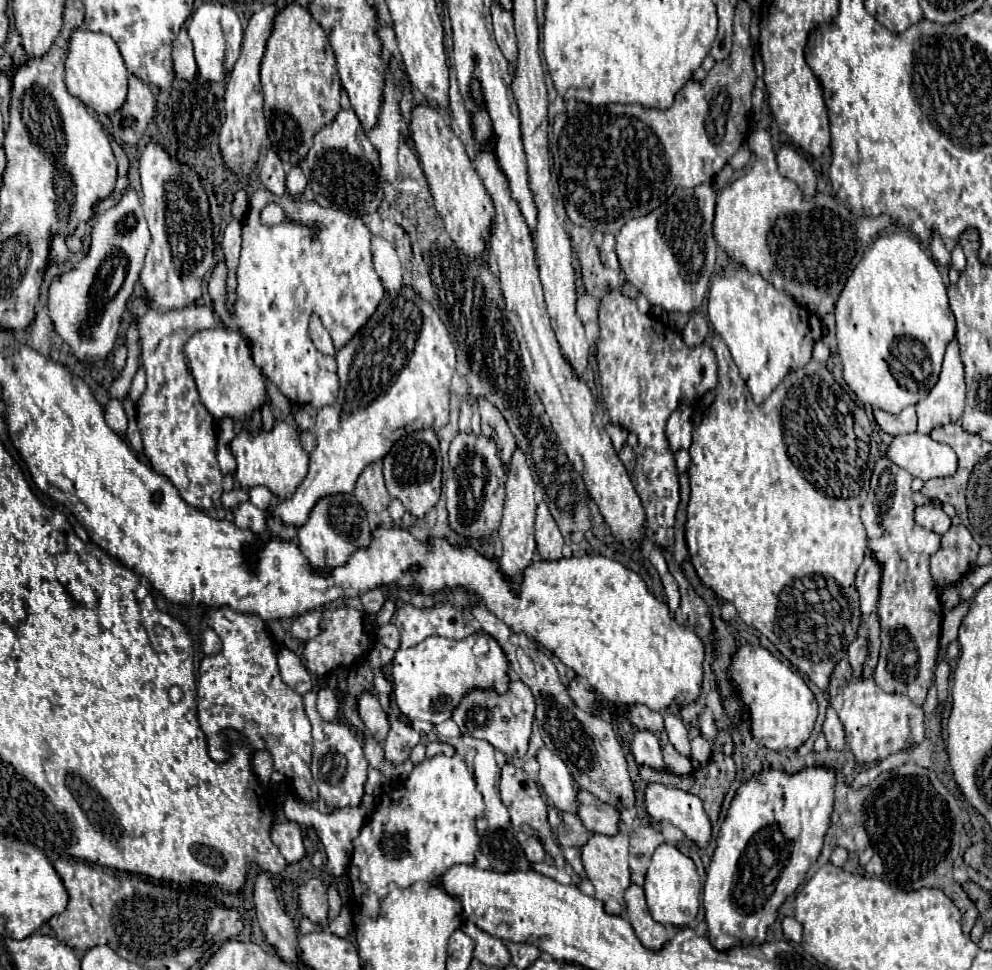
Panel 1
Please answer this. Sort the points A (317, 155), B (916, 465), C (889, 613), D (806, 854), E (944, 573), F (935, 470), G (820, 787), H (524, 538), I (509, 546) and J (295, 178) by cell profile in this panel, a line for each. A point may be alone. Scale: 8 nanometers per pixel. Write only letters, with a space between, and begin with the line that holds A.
A
B F
C
D G
E
H I
J

